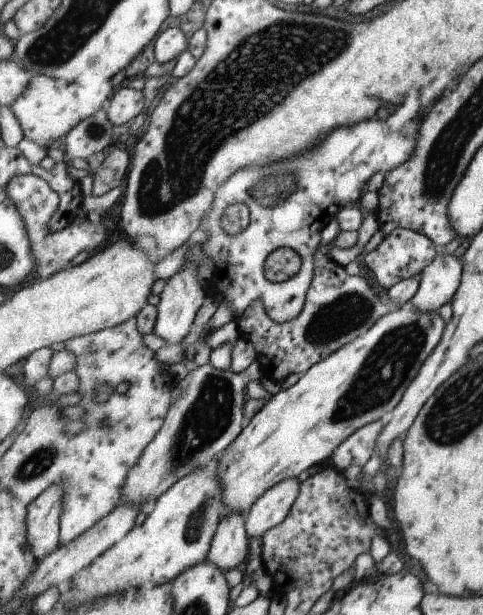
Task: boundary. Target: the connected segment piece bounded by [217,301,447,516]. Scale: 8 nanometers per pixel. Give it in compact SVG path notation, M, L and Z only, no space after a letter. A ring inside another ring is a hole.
M407 302L401 308L391 311L389 314L382 316L376 323L369 329L369 332L365 333L365 336L352 341L348 345L345 345L342 349L339 349L336 353L333 353L327 360L317 363L311 370L307 371L307 374L301 376L297 383L289 387L285 391L279 391L265 403L265 406L255 414L250 420L250 423L242 430L242 433L232 442L232 447L227 450L226 453L220 456L220 463L218 464L218 474L220 475L219 482L222 485L222 494L225 497L222 501L226 504L224 508L227 513L239 513L240 515L247 516L248 511L252 509L252 506L261 498L268 490L274 488L281 481L286 481L288 478L293 478L303 474L305 470L309 471L310 468L315 466L323 466L325 460L331 460L334 456L335 450L342 445L357 429L361 429L362 426L369 423L378 421L379 419L388 418L397 408L398 404L402 401L403 396L406 394L406 390L415 378L417 378L422 366L426 364L426 360L430 357L430 354L437 348L438 344L442 340L442 336L446 331L447 323L439 316L439 313L426 313L425 311L418 311L411 302Z

